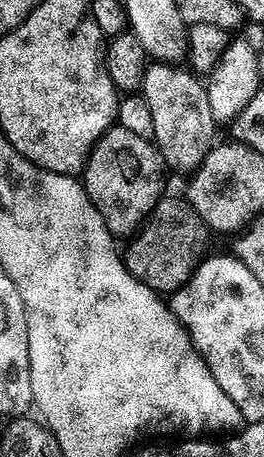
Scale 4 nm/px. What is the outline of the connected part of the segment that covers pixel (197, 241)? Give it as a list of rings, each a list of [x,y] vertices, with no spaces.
[[[167,195],[159,200],[157,206],[152,209],[150,215],[146,217],[144,223],[134,233],[130,244],[124,248],[124,259],[126,269],[132,273],[140,282],[152,289],[153,292],[159,294],[173,294],[177,288],[182,288],[186,284],[191,273],[195,271],[199,261],[201,261],[208,252],[206,247],[210,244],[212,232],[206,227],[206,224],[200,218],[200,214],[196,214],[196,210],[185,199]]]

